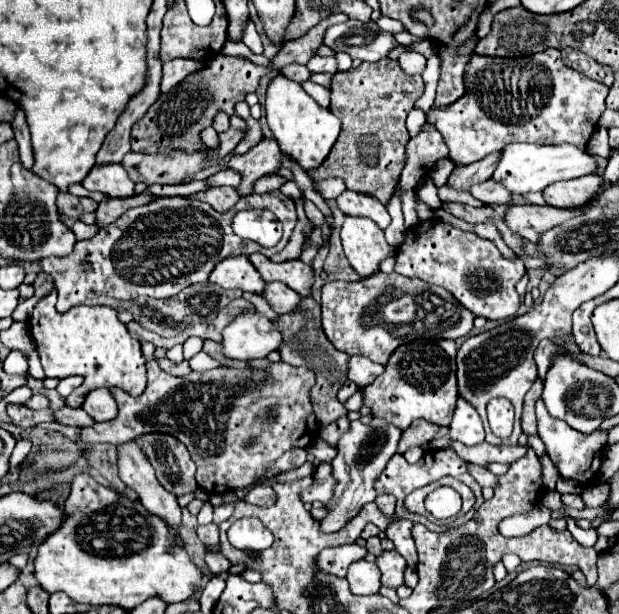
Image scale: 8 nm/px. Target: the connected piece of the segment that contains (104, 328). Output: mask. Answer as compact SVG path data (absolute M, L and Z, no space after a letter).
M53 291L37 303L29 319L29 331L35 339L41 365L47 377L65 379L71 375L81 375L83 385L77 387L67 399L67 407L83 407L83 401L89 391L97 387L117 387L127 391L133 397L139 397L145 391L145 359L141 345L135 337L129 335L127 327L117 319L117 311L111 307L71 307L67 313L55 309L57 293Z

